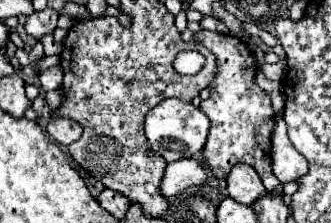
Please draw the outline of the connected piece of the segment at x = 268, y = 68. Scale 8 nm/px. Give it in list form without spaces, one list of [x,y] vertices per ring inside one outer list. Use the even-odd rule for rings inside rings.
[[[278,59],[278,63],[274,63],[274,65],[264,63],[264,65],[260,67],[260,71],[262,71],[268,79],[272,79],[272,81],[280,81],[280,79],[284,77],[284,67],[286,67],[286,59]]]

